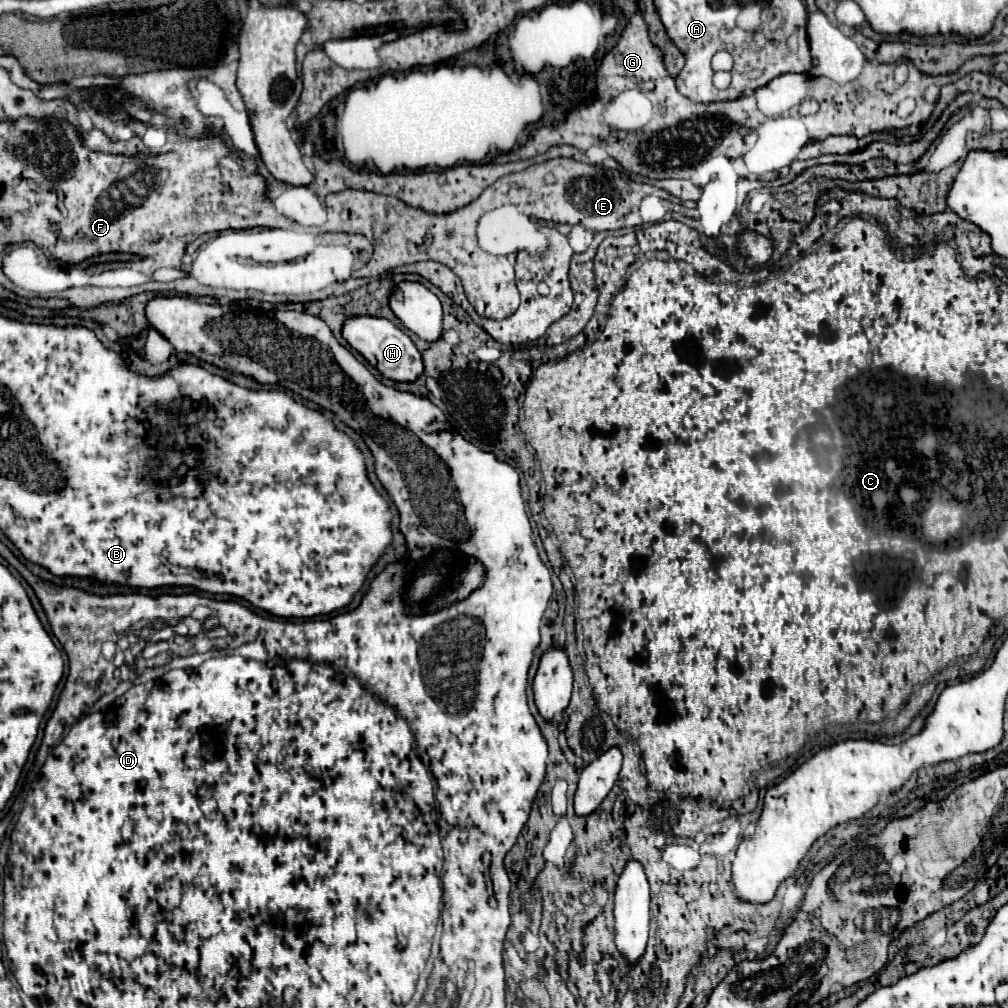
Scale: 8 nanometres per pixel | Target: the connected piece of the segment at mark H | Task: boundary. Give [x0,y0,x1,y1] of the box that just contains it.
[344,317,424,383]

